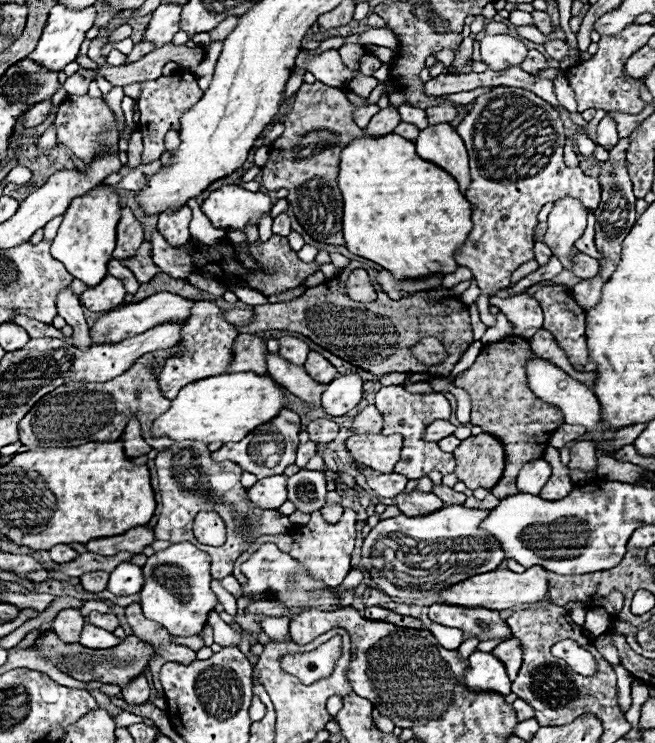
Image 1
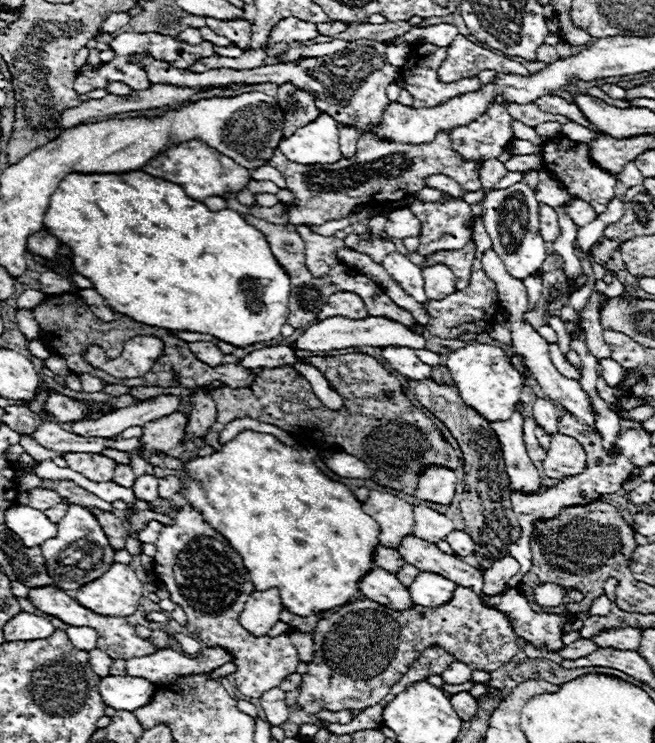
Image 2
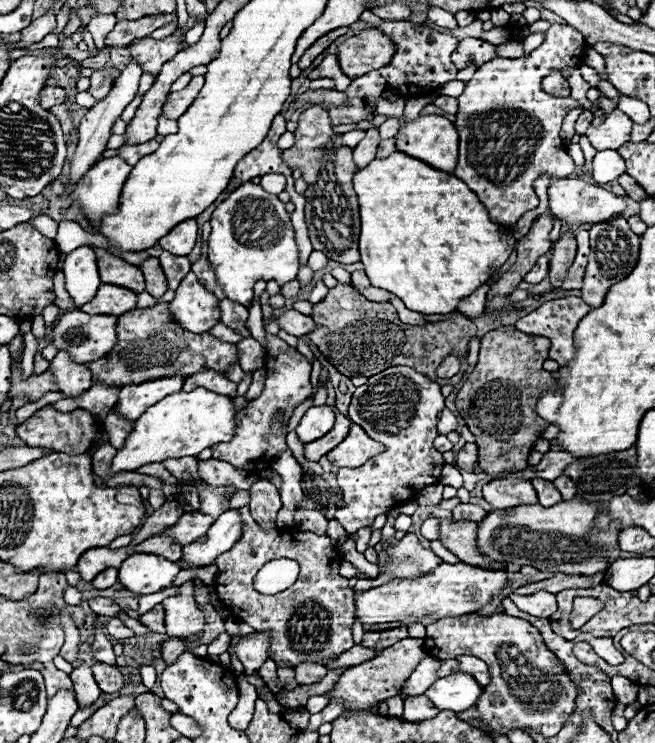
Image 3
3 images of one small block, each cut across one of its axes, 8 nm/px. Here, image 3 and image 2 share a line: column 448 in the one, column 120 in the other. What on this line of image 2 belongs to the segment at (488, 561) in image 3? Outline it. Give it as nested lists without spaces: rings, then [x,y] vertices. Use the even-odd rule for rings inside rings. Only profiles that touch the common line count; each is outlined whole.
[[[92,508],[92,512],[96,514],[96,518],[100,520],[100,526],[104,528],[110,544],[114,550],[124,550],[126,548],[126,538],[130,536],[128,530],[124,528],[122,520],[116,518],[112,512],[102,512],[98,508]]]

